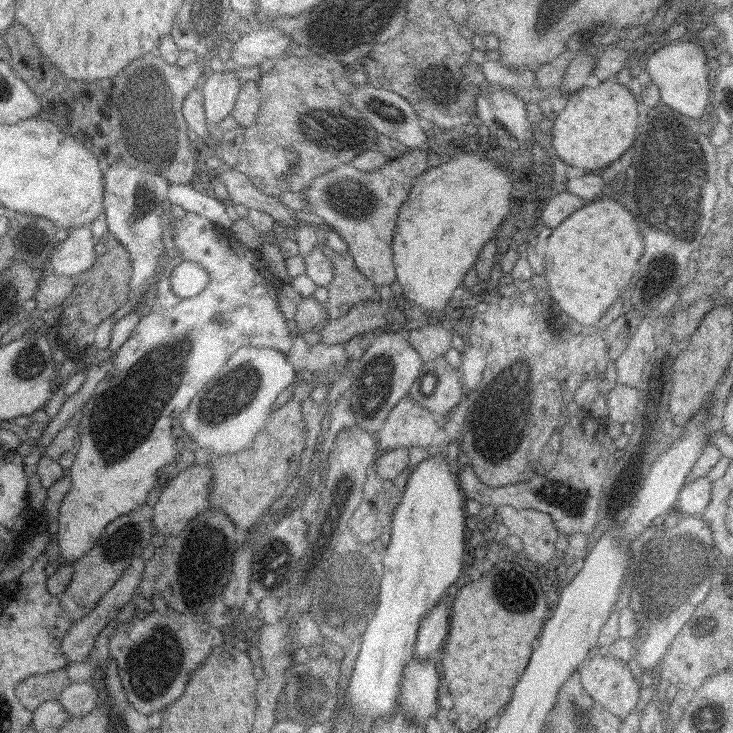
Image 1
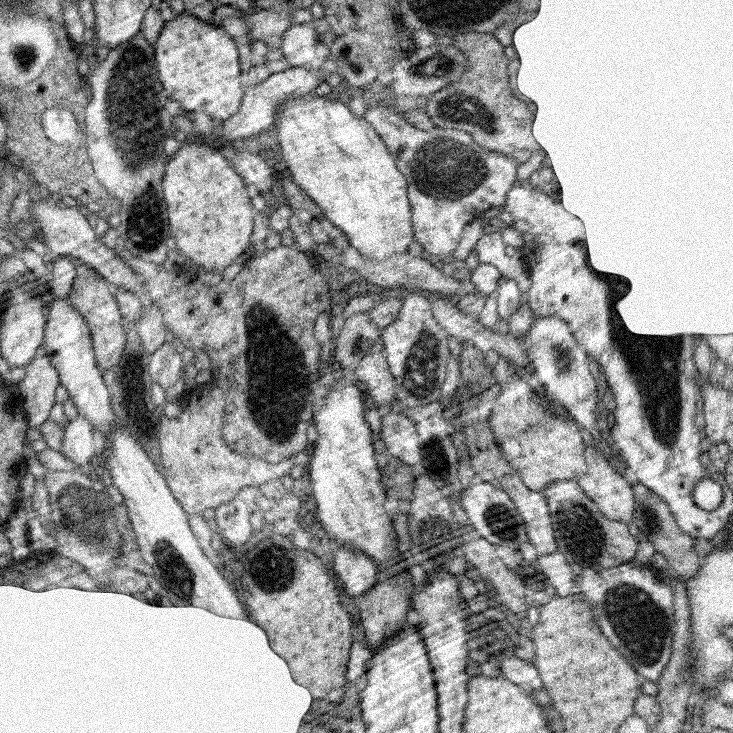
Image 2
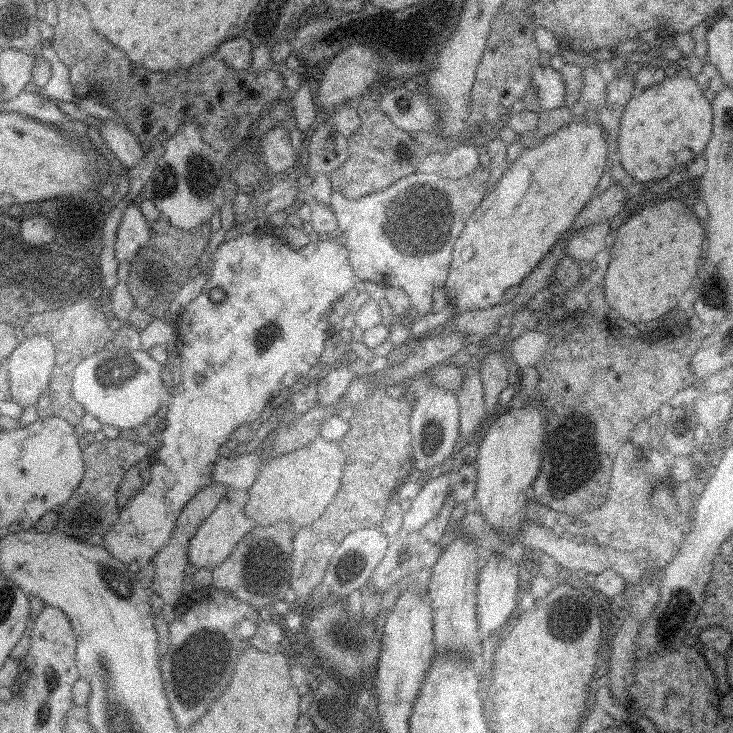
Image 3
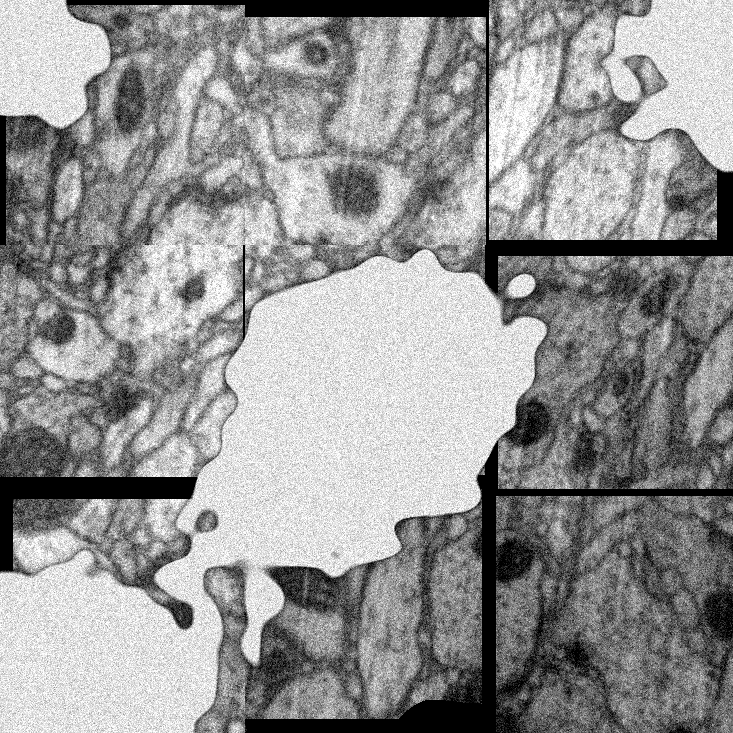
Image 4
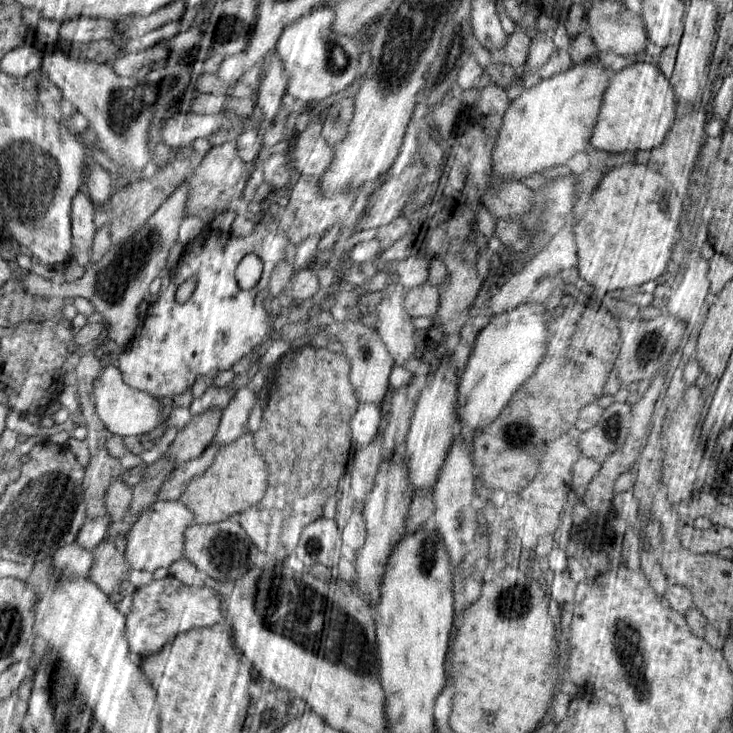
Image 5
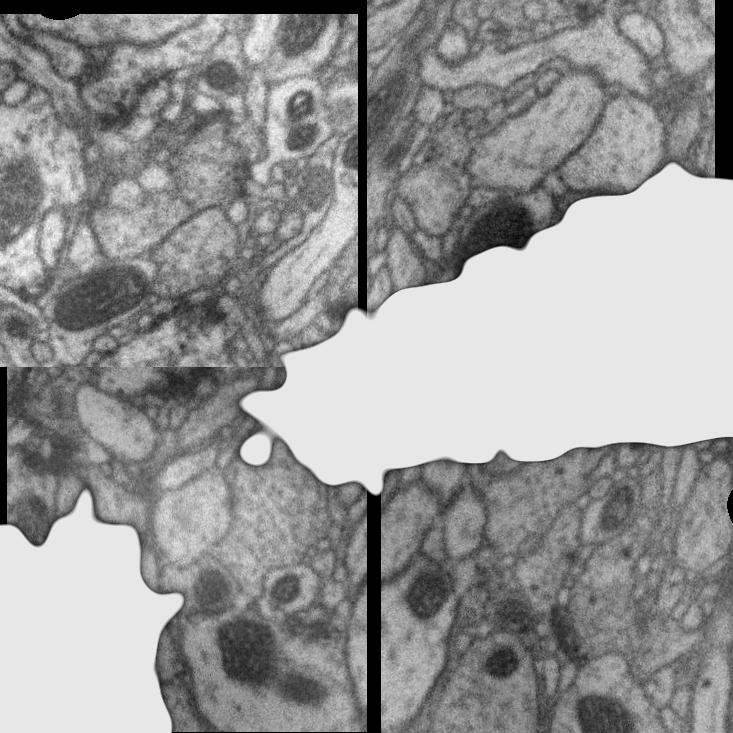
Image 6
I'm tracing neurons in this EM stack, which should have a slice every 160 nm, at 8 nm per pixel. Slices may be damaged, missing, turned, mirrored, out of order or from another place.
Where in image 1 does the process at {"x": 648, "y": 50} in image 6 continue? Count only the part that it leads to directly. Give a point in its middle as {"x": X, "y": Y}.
{"x": 680, "y": 71}

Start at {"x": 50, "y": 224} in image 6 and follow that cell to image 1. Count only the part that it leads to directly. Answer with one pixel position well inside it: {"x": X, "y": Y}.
{"x": 74, "y": 255}

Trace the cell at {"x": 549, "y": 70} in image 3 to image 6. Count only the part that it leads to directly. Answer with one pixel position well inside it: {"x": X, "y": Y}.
{"x": 454, "y": 44}

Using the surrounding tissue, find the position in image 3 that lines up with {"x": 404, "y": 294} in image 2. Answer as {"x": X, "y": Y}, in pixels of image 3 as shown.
{"x": 445, "y": 353}

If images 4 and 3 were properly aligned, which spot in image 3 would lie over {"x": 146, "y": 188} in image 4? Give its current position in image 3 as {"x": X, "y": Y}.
{"x": 214, "y": 226}

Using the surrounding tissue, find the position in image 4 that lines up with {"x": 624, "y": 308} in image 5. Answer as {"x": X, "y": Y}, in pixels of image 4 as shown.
{"x": 614, "y": 283}

